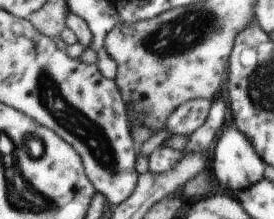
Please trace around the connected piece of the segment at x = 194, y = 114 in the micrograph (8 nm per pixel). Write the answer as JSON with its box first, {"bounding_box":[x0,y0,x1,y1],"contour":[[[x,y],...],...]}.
{"bounding_box":[165,99,212,136],"contour":[[[193,99],[181,104],[165,122],[169,134],[190,136],[201,128],[209,116],[212,101],[207,99]]]}

